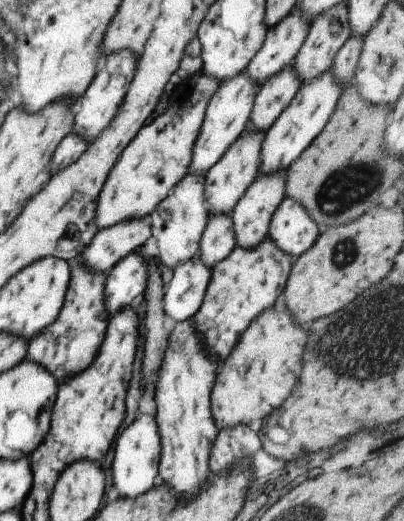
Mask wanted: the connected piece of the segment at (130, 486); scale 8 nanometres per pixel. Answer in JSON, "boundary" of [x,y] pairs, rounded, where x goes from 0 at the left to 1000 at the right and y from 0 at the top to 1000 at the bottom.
{"boundary":[[[339,791],[337,800],[285,845],[275,889],[280,954],[290,956],[290,948],[344,952],[384,929],[384,921],[391,921],[396,860],[396,837],[384,800]]]}

